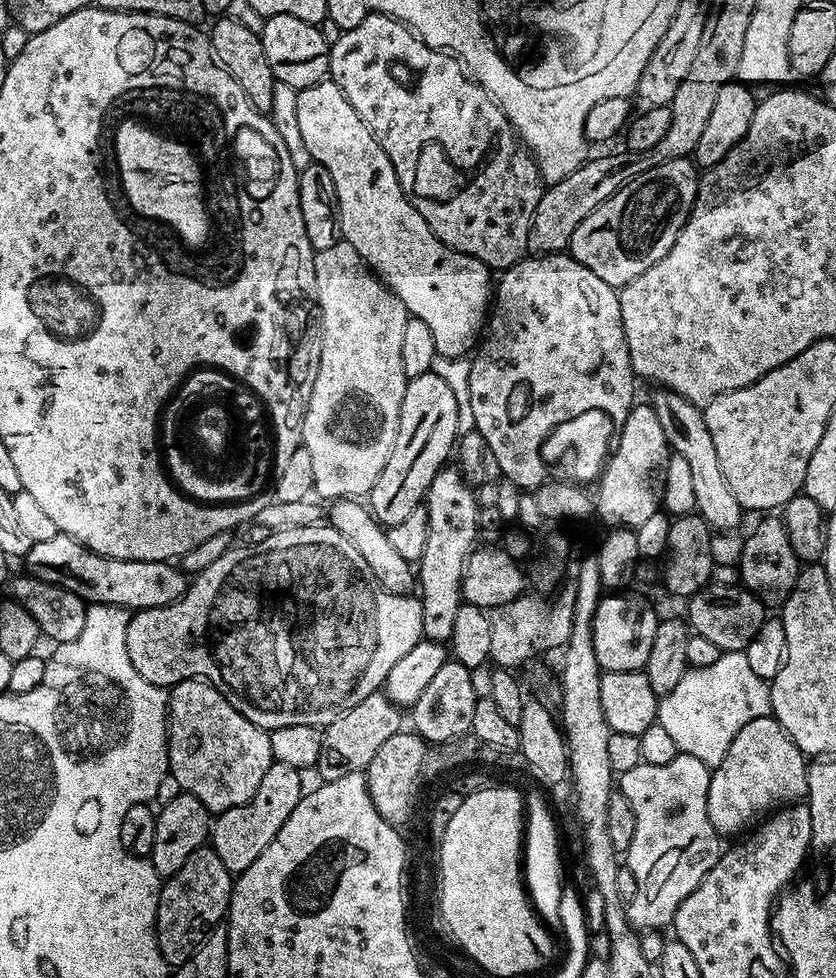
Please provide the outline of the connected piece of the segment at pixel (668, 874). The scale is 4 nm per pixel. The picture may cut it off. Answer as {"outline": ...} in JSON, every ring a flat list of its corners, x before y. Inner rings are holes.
{"outline":[[677,754,674,762,666,762,666,766,650,766,641,763,634,770,619,773,618,791,634,806,634,842,630,842,626,853,626,866,633,872,637,883,637,893,626,904,628,920,637,930,669,927,682,902,706,878,706,874,718,862,722,851,722,837,714,830,710,822,710,814,706,814,706,798,710,790,712,773,698,758]]}

